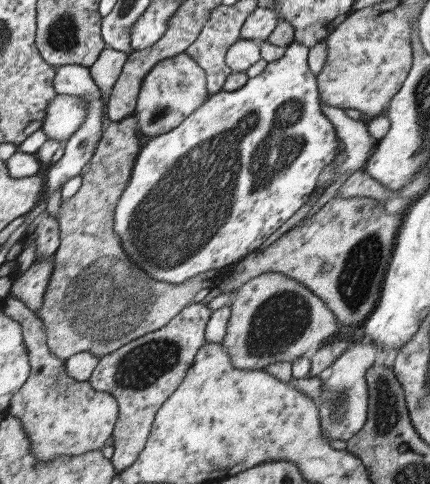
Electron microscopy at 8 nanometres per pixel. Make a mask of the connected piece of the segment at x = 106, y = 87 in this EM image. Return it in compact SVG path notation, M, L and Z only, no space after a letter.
M106 47L100 53L98 60L88 67L93 80L102 91L102 99L106 101L106 104L108 104L110 98L110 91L112 91L118 77L122 74L124 62L128 60L129 56L130 54L126 51Z

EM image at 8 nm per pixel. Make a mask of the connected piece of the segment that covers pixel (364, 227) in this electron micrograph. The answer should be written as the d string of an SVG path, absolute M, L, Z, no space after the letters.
M334 196L310 218L302 218L294 228L262 251L242 259L221 283L222 294L240 289L248 280L267 272L286 274L306 286L335 315L339 325L352 325L375 308L388 265L401 214L388 214L384 204L373 198Z

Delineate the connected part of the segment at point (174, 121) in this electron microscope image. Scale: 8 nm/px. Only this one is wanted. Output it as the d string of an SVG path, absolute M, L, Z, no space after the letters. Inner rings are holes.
M186 52L158 61L144 79L133 112L138 118L138 131L142 135L156 137L174 130L209 97L204 69Z

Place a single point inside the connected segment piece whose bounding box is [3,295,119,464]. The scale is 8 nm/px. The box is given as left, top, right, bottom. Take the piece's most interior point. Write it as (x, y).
(62, 416)

